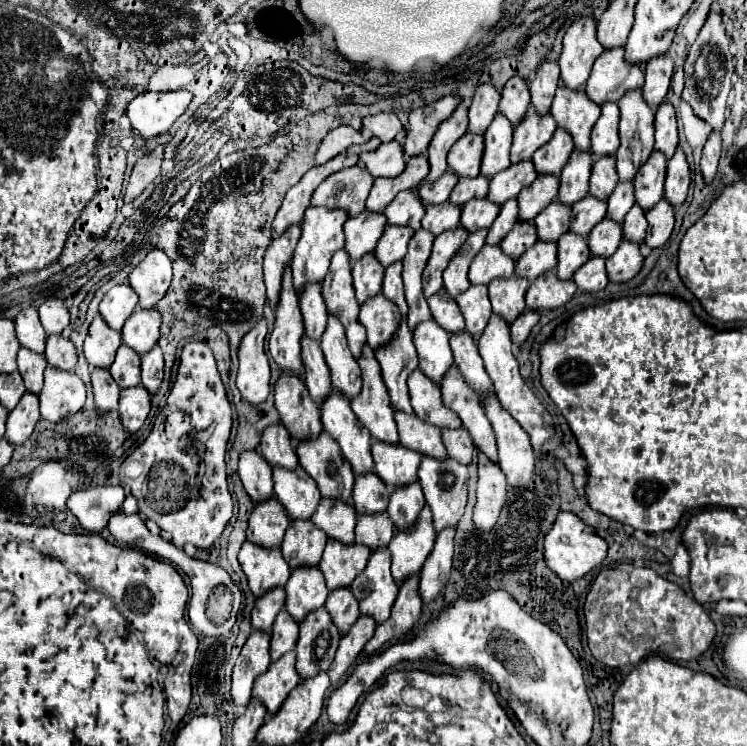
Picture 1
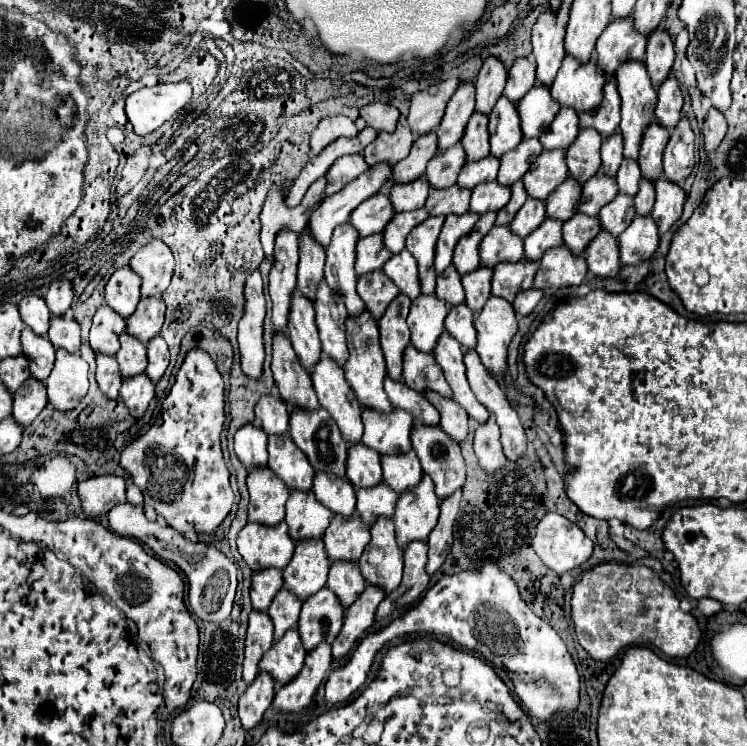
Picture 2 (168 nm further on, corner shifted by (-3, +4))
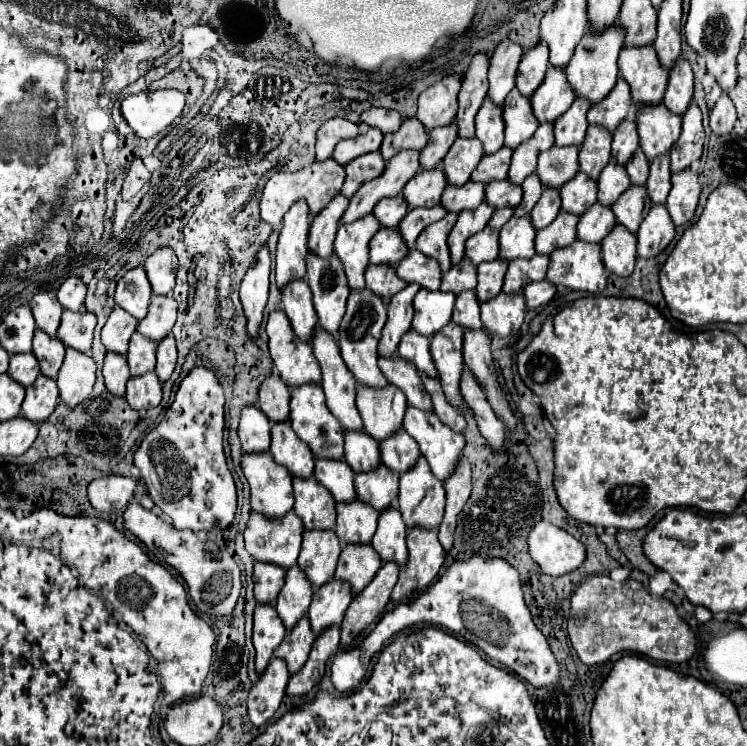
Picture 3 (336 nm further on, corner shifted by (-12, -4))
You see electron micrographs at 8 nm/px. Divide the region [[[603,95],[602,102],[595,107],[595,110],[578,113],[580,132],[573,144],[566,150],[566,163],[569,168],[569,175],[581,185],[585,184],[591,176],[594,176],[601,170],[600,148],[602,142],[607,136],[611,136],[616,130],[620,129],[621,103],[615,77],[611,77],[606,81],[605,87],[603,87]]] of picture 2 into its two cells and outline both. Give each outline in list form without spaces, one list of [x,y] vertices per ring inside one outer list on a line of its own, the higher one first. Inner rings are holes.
[[[615,77],[606,81],[603,99],[595,110],[578,113],[580,127],[597,130],[603,139],[620,129],[620,95]]]
[[[580,127],[579,135],[567,148],[566,163],[569,175],[579,184],[585,184],[591,176],[601,170],[600,148],[603,140],[597,130]]]

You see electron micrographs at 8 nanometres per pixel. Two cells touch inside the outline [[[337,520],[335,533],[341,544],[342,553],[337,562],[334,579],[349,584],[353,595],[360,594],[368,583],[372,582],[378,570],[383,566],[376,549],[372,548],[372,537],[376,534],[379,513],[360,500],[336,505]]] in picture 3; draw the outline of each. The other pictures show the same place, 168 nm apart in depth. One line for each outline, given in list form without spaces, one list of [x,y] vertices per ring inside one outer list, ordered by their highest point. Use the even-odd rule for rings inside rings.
[[[360,500],[336,505],[335,533],[341,546],[371,544],[376,534],[379,513]]]
[[[371,544],[343,546],[334,579],[349,584],[353,595],[360,594],[383,566]]]

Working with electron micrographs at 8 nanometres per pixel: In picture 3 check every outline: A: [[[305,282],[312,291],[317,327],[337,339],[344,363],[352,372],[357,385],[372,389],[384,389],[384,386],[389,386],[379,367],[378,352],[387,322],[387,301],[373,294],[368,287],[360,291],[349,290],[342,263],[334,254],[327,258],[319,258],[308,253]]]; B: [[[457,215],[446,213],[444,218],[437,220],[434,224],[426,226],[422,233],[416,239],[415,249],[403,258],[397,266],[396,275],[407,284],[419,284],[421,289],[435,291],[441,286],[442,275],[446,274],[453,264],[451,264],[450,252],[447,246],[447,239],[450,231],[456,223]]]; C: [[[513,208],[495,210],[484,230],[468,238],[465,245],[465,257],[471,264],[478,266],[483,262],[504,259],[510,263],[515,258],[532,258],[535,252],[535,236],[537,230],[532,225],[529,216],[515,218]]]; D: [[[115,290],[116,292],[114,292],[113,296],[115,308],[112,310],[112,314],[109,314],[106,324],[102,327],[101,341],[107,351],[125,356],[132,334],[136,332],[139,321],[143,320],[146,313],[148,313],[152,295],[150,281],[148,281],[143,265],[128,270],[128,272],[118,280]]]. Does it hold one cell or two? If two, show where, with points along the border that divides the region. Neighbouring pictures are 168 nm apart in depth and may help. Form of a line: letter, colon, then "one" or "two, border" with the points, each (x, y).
A: two, border (351, 291), (346, 300), (343, 317), (339, 323), (336, 337)
B: two, border (415, 249), (427, 257), (431, 257), (439, 266), (441, 275)
C: two, border (512, 214), (498, 233), (499, 258)
D: two, border (115, 305), (119, 305), (128, 311), (138, 321)

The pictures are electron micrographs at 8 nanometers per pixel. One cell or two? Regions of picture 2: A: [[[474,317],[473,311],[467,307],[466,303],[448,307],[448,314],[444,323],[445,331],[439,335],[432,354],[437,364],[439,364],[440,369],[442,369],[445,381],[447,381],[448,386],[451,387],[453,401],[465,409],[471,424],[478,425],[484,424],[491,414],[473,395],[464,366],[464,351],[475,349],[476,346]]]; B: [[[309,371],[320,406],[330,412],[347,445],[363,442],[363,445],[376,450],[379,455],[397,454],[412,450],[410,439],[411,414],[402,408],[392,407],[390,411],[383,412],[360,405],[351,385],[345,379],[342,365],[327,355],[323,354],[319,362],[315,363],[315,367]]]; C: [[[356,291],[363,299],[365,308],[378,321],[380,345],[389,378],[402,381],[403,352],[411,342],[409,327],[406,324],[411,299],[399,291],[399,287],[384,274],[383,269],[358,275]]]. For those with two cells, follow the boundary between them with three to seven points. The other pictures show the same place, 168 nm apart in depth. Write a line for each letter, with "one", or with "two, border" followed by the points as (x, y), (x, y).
A: two, border (445, 329), (455, 339), (464, 350)
B: two, border (364, 407), (361, 412), (363, 429), (360, 441)
C: two, border (399, 292), (390, 300), (378, 320)

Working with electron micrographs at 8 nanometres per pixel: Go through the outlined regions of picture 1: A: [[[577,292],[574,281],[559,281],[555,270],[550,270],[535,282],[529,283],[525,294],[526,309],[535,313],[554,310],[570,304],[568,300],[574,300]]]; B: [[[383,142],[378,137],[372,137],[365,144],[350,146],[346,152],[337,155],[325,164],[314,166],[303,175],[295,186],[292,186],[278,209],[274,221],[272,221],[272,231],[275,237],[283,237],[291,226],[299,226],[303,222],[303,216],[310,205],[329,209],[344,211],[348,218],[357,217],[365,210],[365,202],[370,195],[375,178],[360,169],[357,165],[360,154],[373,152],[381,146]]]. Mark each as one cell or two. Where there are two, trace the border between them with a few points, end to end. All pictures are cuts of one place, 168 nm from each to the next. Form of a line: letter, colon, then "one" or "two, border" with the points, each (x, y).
A: one
B: two, border (356, 165), (339, 169), (332, 173), (311, 194), (311, 204)

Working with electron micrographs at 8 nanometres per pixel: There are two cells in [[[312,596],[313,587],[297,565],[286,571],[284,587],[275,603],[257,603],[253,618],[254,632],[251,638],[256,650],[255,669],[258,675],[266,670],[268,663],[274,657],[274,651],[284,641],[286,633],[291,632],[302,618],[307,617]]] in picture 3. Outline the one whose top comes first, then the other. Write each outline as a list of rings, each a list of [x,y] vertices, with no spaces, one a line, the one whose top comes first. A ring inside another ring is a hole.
[[[298,565],[286,571],[285,584],[275,601],[275,608],[287,632],[307,617],[312,596],[313,587]]]
[[[257,603],[253,621],[251,638],[256,650],[255,669],[261,675],[274,657],[276,648],[284,641],[287,630],[276,613],[275,603]]]

